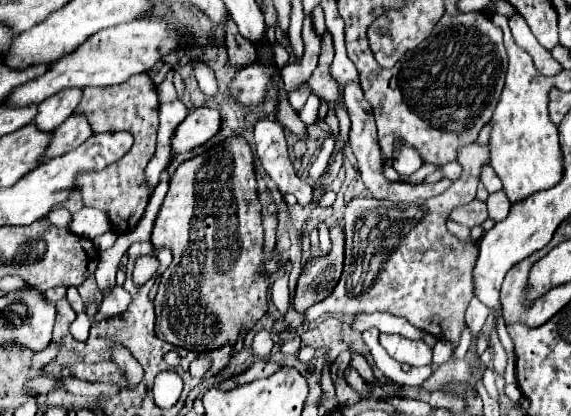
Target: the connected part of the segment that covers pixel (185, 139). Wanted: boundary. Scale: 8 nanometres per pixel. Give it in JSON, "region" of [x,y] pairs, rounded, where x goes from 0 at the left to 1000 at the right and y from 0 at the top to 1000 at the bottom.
{"region":[[[342,260],[327,284],[310,303],[299,351],[303,375],[313,365],[335,365],[345,351],[356,351],[387,313],[387,279],[373,260]]]}

